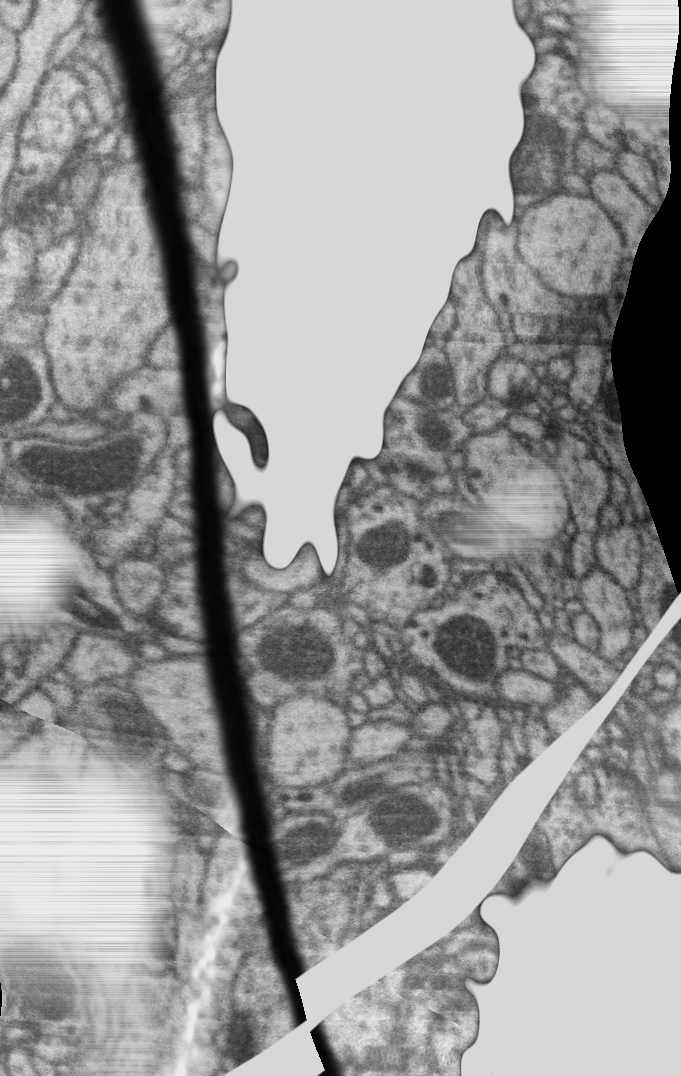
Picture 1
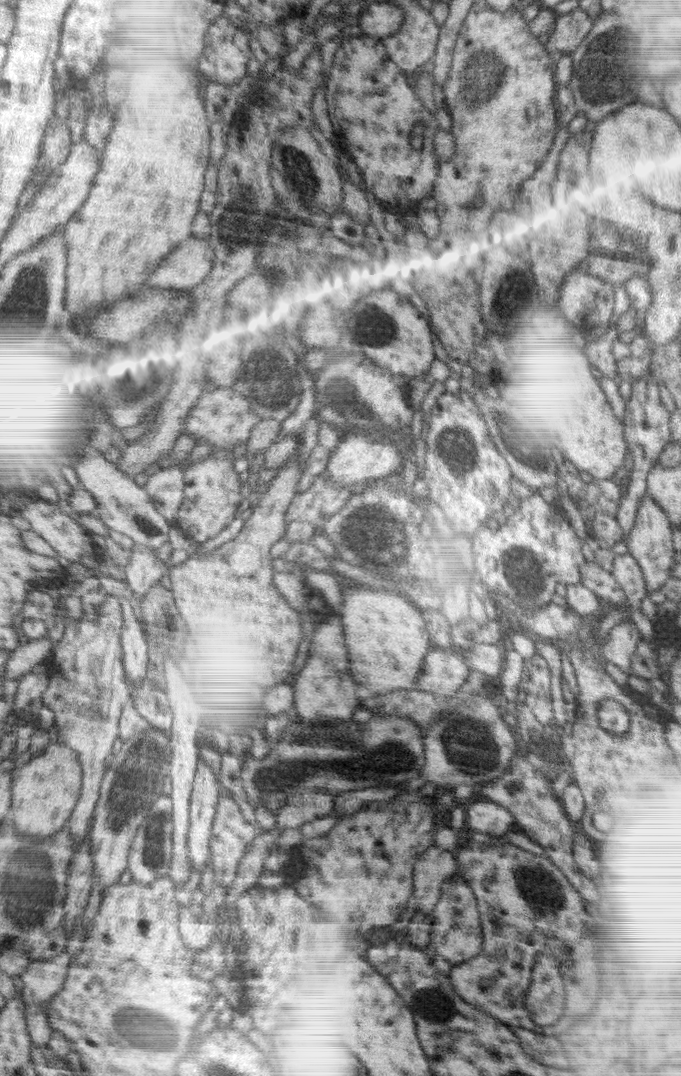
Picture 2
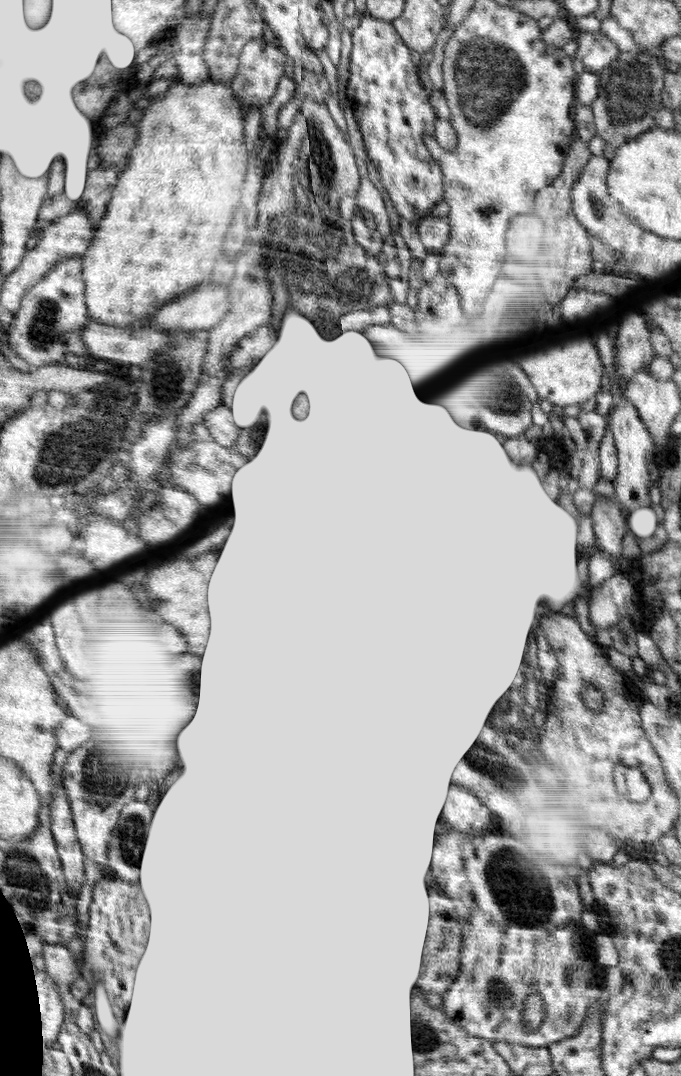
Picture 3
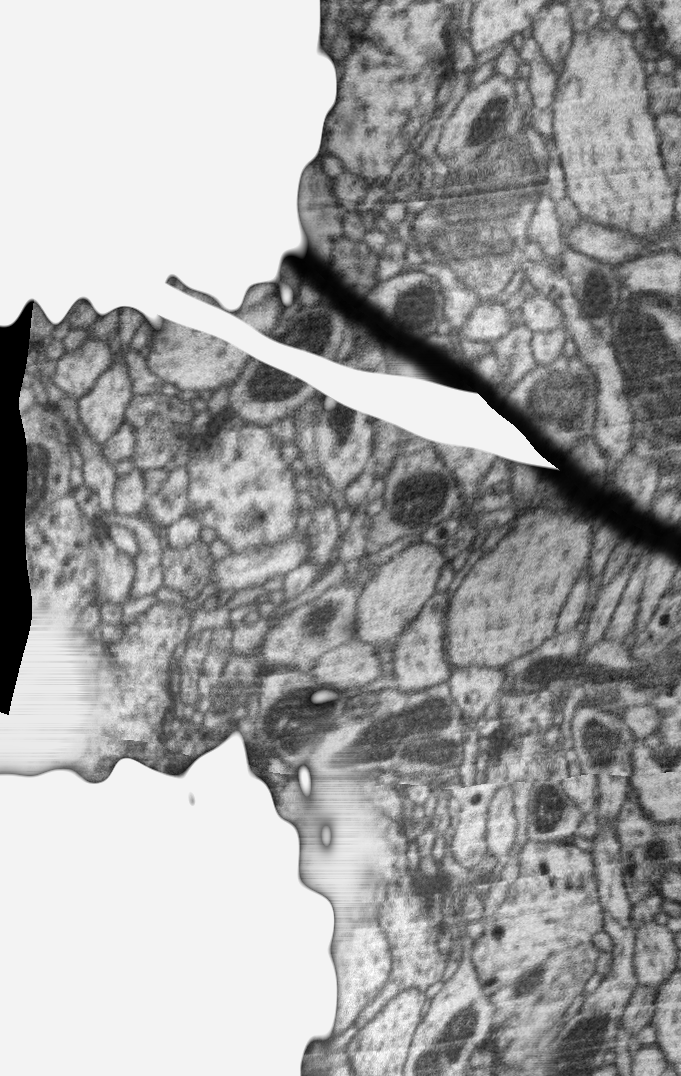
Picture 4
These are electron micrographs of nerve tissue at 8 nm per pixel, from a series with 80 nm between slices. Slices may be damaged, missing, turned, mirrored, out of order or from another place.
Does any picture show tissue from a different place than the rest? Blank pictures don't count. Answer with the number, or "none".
none

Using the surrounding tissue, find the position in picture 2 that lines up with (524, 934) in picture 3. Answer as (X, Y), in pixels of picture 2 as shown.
(541, 928)

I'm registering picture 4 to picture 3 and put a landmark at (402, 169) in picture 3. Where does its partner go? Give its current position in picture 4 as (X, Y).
(376, 127)

